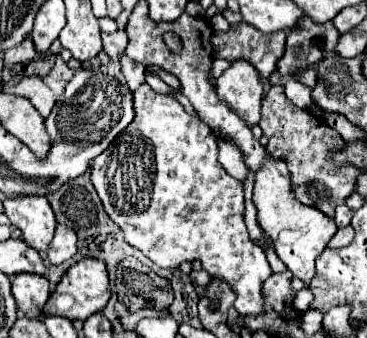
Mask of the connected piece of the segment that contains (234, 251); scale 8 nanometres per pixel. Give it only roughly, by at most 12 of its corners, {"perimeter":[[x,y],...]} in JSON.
{"perimeter":[[142,83],[92,161],[124,241],[262,313],[266,255],[210,127]]}

